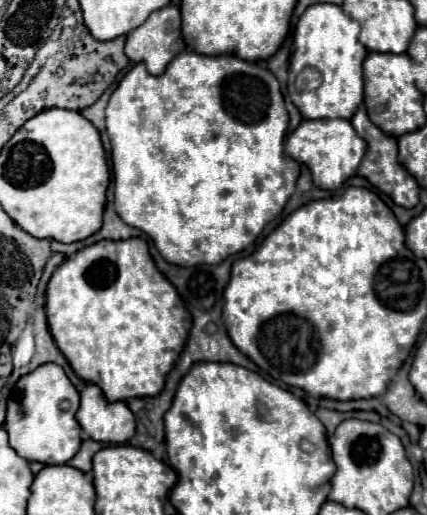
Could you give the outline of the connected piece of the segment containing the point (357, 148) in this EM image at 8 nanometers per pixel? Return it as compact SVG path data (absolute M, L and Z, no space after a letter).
M303 119L301 125L287 137L285 153L311 169L313 183L319 189L339 189L351 175L355 175L367 143L357 135L353 125L345 119Z

